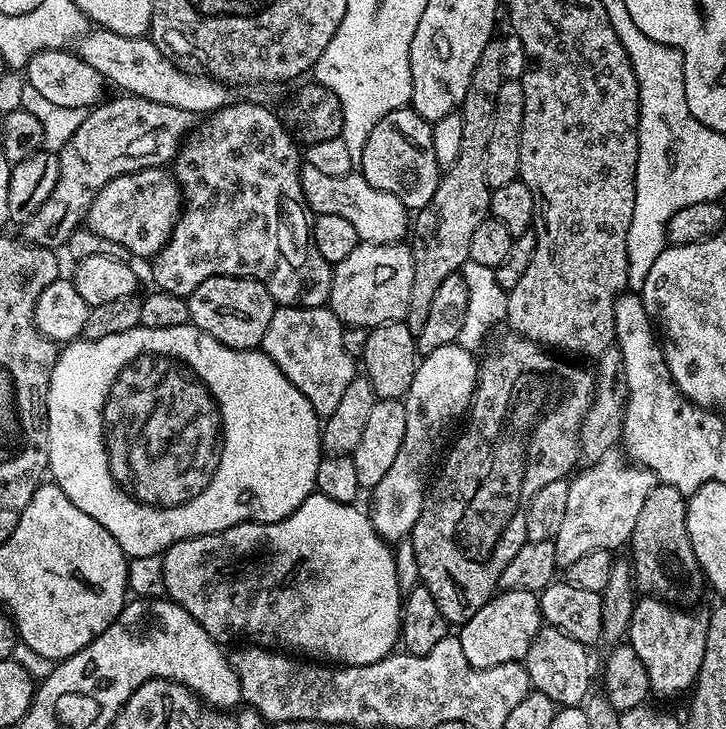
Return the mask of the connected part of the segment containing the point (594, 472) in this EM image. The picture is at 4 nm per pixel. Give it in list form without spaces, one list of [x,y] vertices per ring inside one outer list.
[[[616,450],[607,452],[597,464],[587,465],[583,470],[571,477],[566,515],[555,539],[556,563],[560,566],[573,564],[582,554],[590,554],[590,550],[617,550],[623,544],[625,547],[631,541],[646,494],[658,482],[650,469],[629,462]]]

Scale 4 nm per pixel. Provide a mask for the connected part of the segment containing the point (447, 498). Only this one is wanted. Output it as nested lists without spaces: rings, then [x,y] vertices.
[[[515,334],[509,335],[509,337],[509,340],[497,352],[492,352],[485,360],[479,361],[476,389],[472,395],[472,406],[468,410],[466,423],[463,425],[464,433],[456,441],[454,441],[455,439],[451,441],[452,449],[450,449],[450,444],[447,449],[448,457],[446,457],[447,452],[443,457],[443,460],[445,459],[444,469],[437,476],[435,473],[424,497],[422,510],[418,514],[418,522],[414,522],[410,533],[414,555],[418,562],[419,583],[424,584],[426,590],[430,590],[434,602],[438,602],[438,610],[442,610],[442,614],[452,626],[464,624],[470,618],[474,618],[474,614],[478,614],[478,610],[482,610],[482,606],[486,606],[486,602],[492,599],[497,591],[502,570],[506,570],[506,562],[510,562],[510,558],[514,558],[514,554],[518,554],[518,550],[522,550],[522,546],[528,543],[526,538],[526,510],[528,509],[526,497],[533,492],[542,490],[542,486],[546,486],[546,482],[565,479],[577,467],[575,464],[578,464],[580,455],[580,427],[590,410],[592,399],[596,393],[596,378],[589,369],[587,372],[586,369],[579,368],[576,364],[567,364],[566,361],[559,360],[559,358],[564,358],[534,343],[533,340],[526,340]]]

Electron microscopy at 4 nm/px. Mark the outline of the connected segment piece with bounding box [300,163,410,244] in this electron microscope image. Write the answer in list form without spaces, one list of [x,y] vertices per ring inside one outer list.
[[[305,163],[300,169],[300,185],[305,205],[316,216],[339,214],[341,218],[346,218],[346,222],[350,222],[350,226],[354,226],[354,230],[358,230],[358,238],[365,244],[395,244],[403,241],[409,231],[409,209],[398,202],[394,194],[386,194],[386,190],[370,186],[370,182],[366,182],[359,174],[334,178],[333,175],[322,174],[314,170],[314,166]]]

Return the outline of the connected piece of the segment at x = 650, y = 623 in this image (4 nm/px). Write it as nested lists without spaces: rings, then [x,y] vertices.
[[[645,595],[637,599],[634,606],[626,643],[638,654],[638,658],[642,658],[652,692],[660,696],[676,696],[679,692],[687,693],[695,685],[702,666],[702,654],[706,650],[707,633],[708,622],[703,615],[695,616],[692,610]]]

